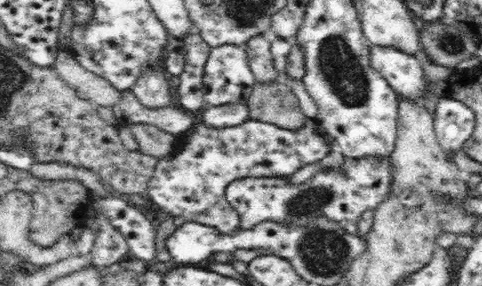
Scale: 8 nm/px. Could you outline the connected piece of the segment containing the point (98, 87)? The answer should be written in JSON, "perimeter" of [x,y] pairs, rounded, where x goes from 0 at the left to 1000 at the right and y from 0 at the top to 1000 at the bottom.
{"perimeter":[[[124,175],[110,231],[168,343],[189,353],[197,371],[230,371],[247,350],[249,315],[243,315],[220,273],[172,238],[156,192]]]}

